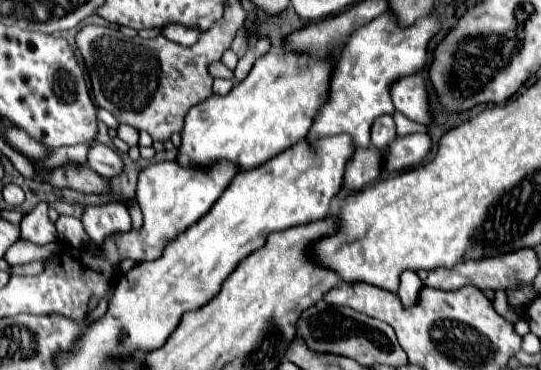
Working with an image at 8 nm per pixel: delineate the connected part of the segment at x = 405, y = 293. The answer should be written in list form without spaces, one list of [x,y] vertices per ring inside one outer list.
[[[415,271],[403,273],[401,285],[399,285],[399,293],[397,293],[399,299],[403,301],[403,305],[413,305],[413,303],[417,301],[417,297],[419,297],[421,287],[423,287],[423,283],[421,283],[421,279],[417,277]]]

